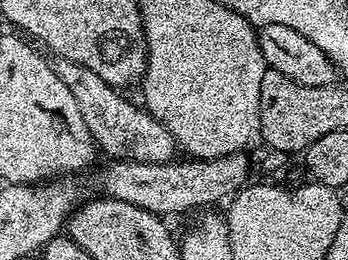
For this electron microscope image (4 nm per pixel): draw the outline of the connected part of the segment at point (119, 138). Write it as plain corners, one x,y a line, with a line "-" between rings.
57,56
51,66
57,77
66,84
66,89
73,94
74,101
81,110
82,121
103,154
105,152
113,160
128,159
139,163
166,163
175,158
174,153
177,154
178,148
172,134
143,106
134,105
122,97
123,94
117,88
77,62

